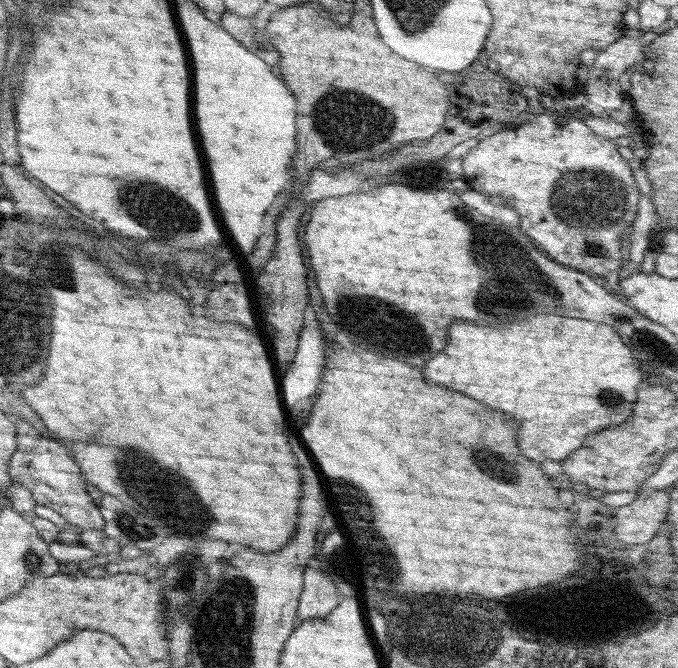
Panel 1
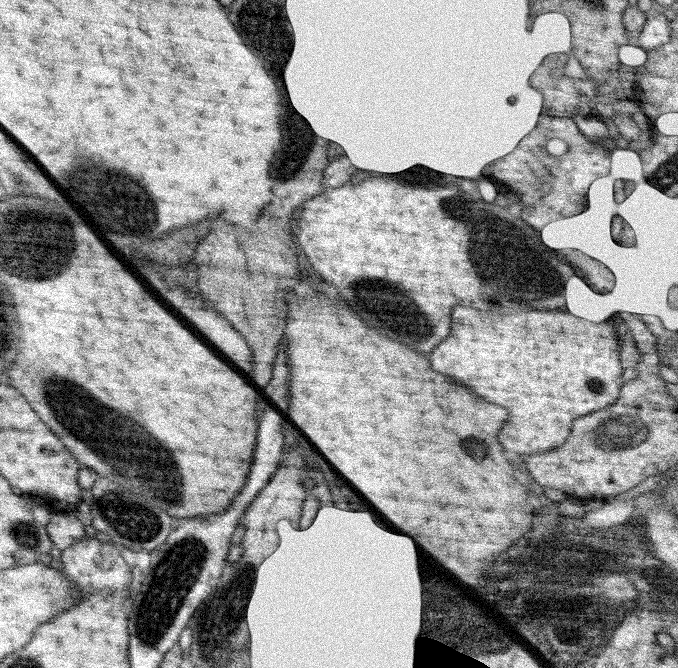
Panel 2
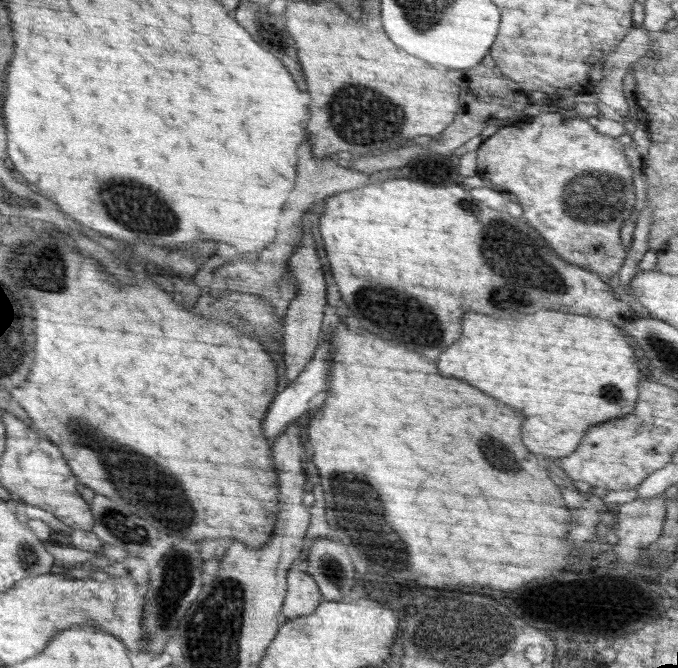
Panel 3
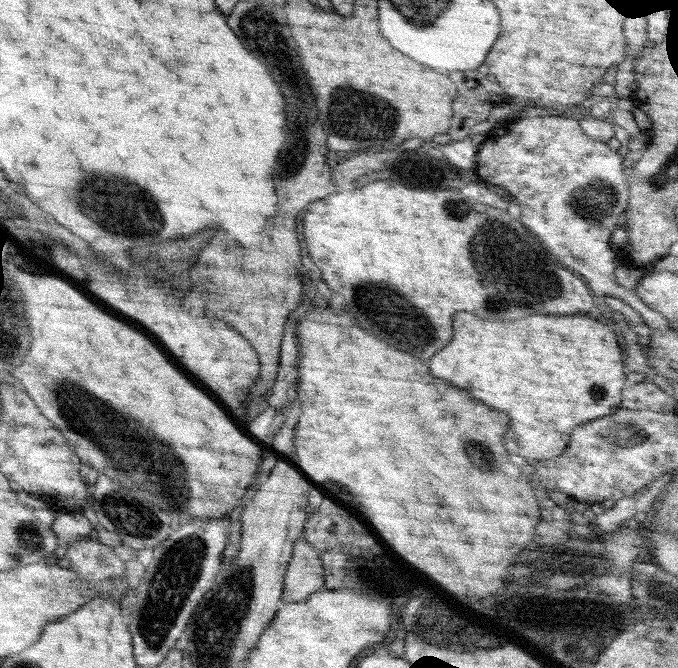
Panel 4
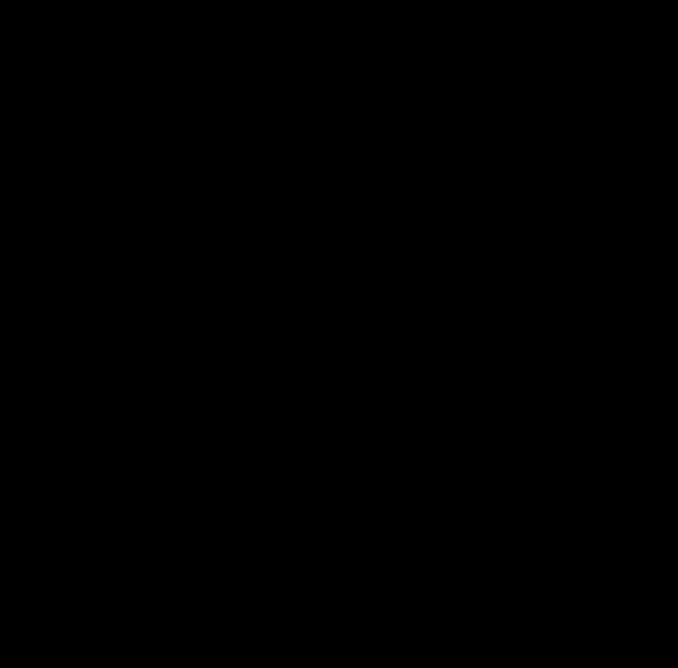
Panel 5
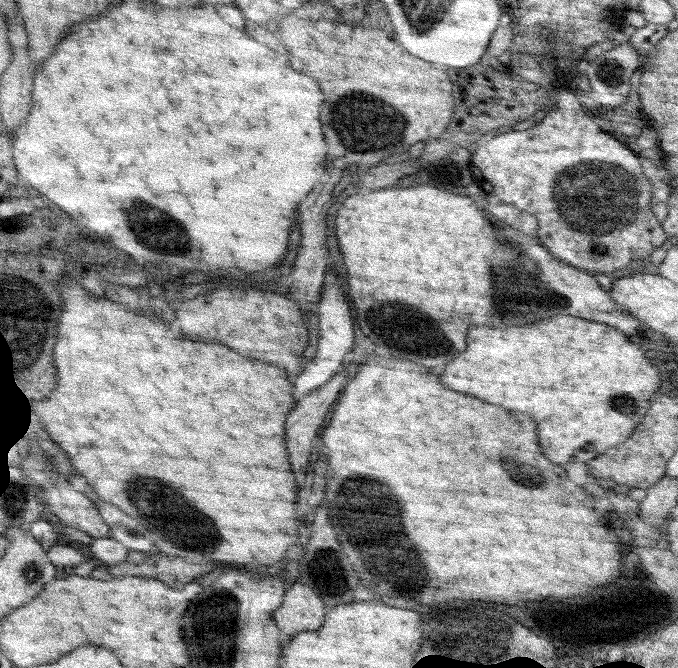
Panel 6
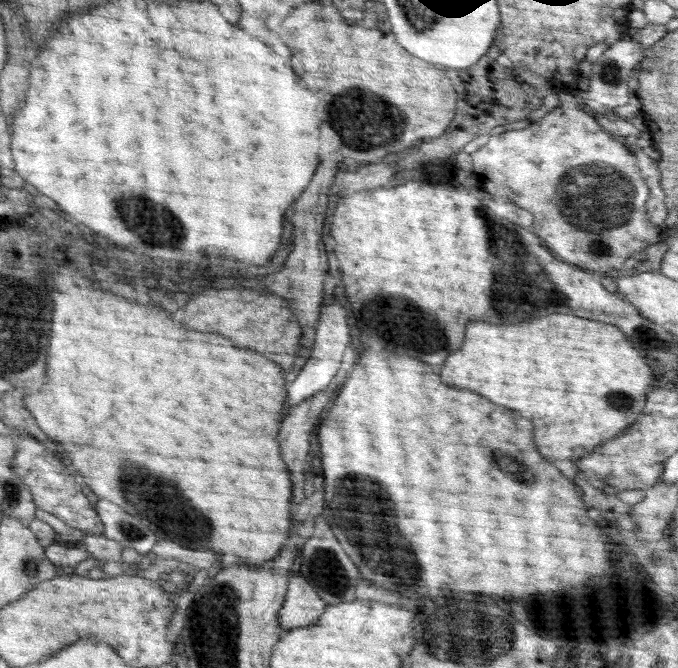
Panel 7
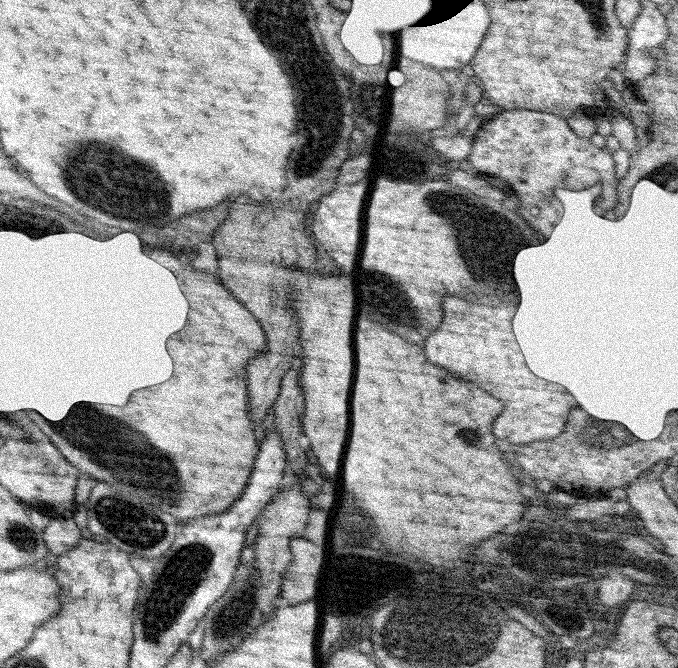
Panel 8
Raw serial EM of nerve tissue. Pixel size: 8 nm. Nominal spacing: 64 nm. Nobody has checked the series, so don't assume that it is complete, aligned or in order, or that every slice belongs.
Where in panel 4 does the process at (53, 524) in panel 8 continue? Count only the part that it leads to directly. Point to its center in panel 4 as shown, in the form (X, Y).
(69, 527)

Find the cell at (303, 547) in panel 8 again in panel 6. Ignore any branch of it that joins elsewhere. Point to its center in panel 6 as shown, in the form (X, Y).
(302, 610)

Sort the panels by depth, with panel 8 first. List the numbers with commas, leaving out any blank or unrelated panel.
8, 2, 4, 3, 1, 7, 6

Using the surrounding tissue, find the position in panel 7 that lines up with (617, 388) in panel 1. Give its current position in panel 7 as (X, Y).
(622, 387)

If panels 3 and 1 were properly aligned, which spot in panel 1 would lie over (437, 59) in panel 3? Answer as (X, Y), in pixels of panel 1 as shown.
(429, 61)

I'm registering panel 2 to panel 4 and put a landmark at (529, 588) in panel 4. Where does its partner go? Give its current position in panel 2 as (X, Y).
(529, 583)

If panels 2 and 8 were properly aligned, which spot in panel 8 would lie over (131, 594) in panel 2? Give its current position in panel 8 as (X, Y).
(135, 600)

